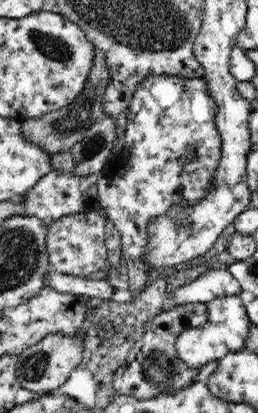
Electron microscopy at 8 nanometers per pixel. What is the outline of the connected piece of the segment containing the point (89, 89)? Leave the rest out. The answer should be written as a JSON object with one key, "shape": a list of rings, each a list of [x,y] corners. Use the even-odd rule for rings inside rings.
{"shape":[[[96,49],[92,68],[82,92],[71,103],[55,112],[49,112],[33,119],[25,119],[21,122],[23,136],[27,140],[31,140],[33,144],[39,145],[49,155],[70,150],[79,140],[84,138],[84,132],[91,125],[105,116],[103,97],[105,97],[105,89],[107,89],[109,81],[111,81],[111,72],[107,68],[105,56]]]}

